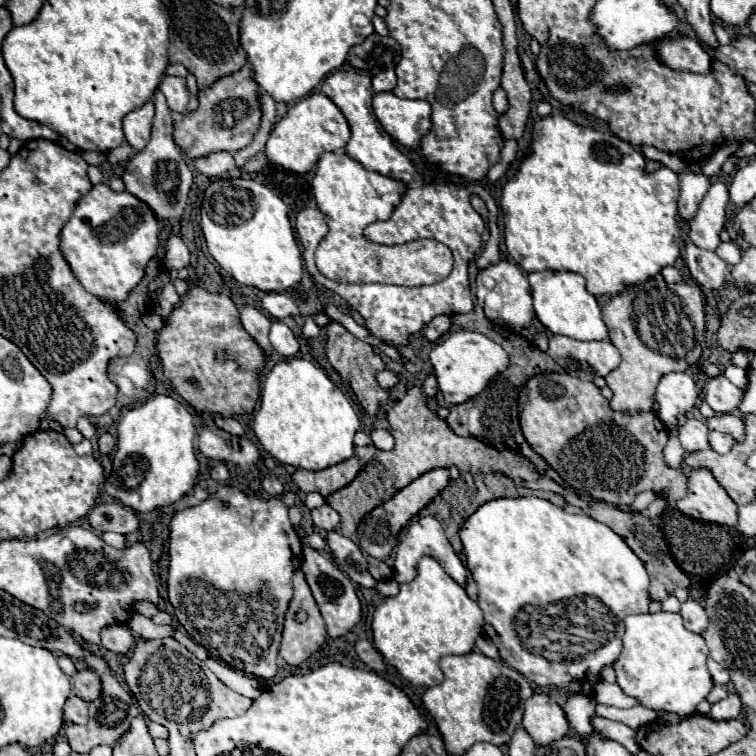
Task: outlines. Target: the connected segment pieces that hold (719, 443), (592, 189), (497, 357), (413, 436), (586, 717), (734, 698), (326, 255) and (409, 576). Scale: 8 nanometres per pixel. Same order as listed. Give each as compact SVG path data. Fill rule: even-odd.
M710 431L710 447L712 447L714 451L718 451L720 455L728 453L734 443L736 443L736 441L734 441L732 435L722 433L722 431Z
M548 115L548 117L542 117L534 123L532 127L532 137L530 137L530 147L528 147L528 153L524 155L524 159L520 161L520 165L516 167L516 171L508 177L508 181L504 183L502 187L502 199L500 199L500 209L502 209L502 215L504 215L504 235L506 235L506 249L508 253L512 255L512 259L524 269L524 271L546 271L546 269L554 269L554 271L574 271L574 273L580 273L584 279L586 279L586 289L588 293L592 293L594 297L602 297L602 295L618 295L622 293L626 287L630 285L636 285L636 283L642 283L654 275L660 273L662 267L666 265L674 265L674 261L678 259L678 255L681 254L681 246L678 242L678 235L680 235L680 227L676 223L676 213L678 213L678 207L676 207L676 199L670 201L670 203L662 203L658 199L658 193L656 193L656 187L658 183L666 183L668 187L674 189L674 193L680 191L680 179L678 175L668 169L668 167L660 167L658 171L654 173L648 173L644 169L646 165L646 159L644 155L632 147L628 141L622 141L620 137L616 137L614 133L608 133L608 131L600 131L600 129L594 129L594 127L584 127L584 125L578 125L570 119L566 119L564 115Z
M464 329L450 333L442 343L438 343L430 353L430 361L438 379L438 387L450 405L458 405L476 397L494 375L508 367L508 355L498 343L478 331Z
M410 387L406 395L388 409L386 419L390 423L390 431L394 435L394 449L392 451L378 451L374 455L374 461L370 461L352 481L348 487L332 493L326 497L325 502L332 505L340 517L340 533L348 539L356 541L356 527L360 519L372 511L374 507L388 501L396 491L424 475L426 471L438 469L438 467L458 467L460 471L470 473L488 473L488 471L502 471L508 477L524 479L524 481L536 481L540 479L538 469L530 459L524 455L512 451L512 449L496 449L490 447L476 437L460 437L448 429L446 419L440 419L430 407L420 387ZM376 463L376 465L374 465Z
M574 695L562 705L570 727L576 729L580 735L590 735L592 733L590 717L594 715L594 707L596 707L596 699L586 697L586 695Z
M728 693L726 699L718 701L712 705L712 711L708 713L710 719L714 721L722 721L722 719L736 719L742 711L742 703L740 703L740 697L736 693Z
M326 151L316 163L312 179L312 193L318 209L324 213L330 227L324 241L316 251L316 265L328 279L342 283L392 283L392 285L432 285L448 277L452 271L452 251L440 243L438 259L408 259L398 253L398 247L384 247L364 239L366 225L384 221L400 203L404 185L366 171L358 161L350 159L344 151ZM394 251L394 253L392 253Z
M426 515L426 517L416 519L416 521L406 529L406 535L404 535L404 539L402 539L400 547L398 547L398 553L396 553L394 579L396 579L398 583L408 583L408 581L412 581L414 575L416 575L416 563L418 563L418 559L424 557L424 555L434 557L434 559L446 569L446 573L448 573L454 581L458 581L460 585L466 583L468 571L466 571L466 567L462 565L462 561L460 561L460 557L456 555L456 551L452 549L452 545L450 545L450 541L448 541L448 537L446 537L446 533L444 533L440 521L436 521L432 515Z

